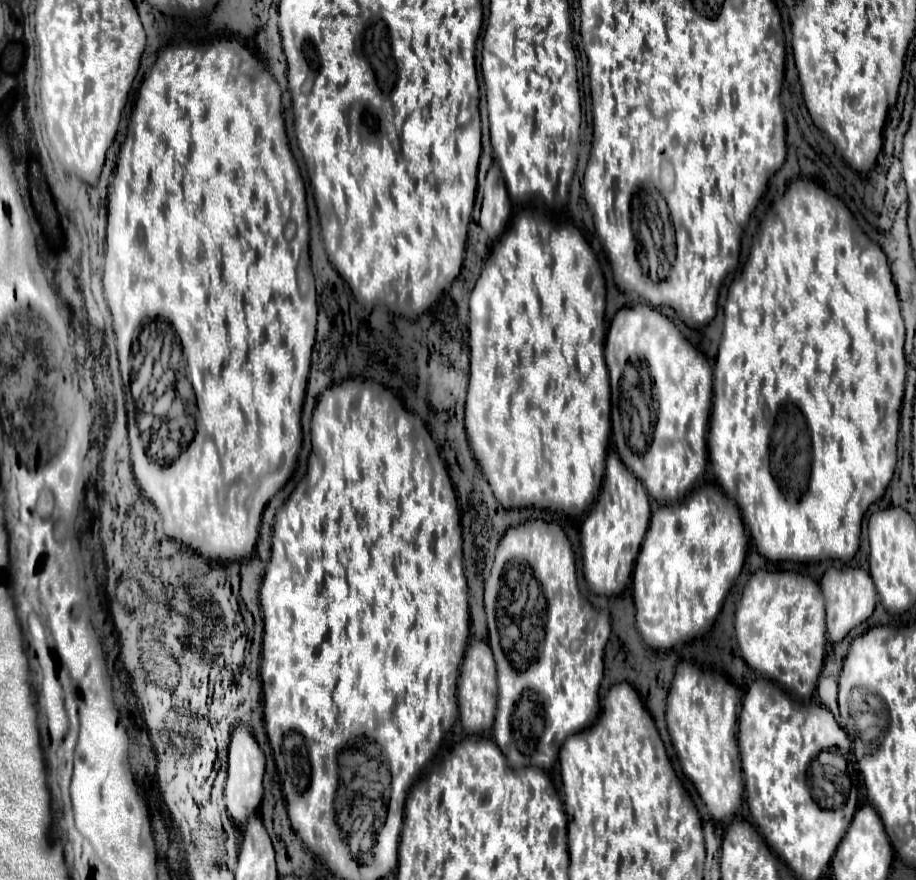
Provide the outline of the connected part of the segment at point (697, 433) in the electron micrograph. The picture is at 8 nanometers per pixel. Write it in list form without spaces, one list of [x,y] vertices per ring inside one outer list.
[[[639,304],[635,308],[621,308],[615,314],[608,328],[605,337],[604,356],[609,374],[623,374],[627,364],[645,364],[649,368],[649,376],[653,376],[653,386],[655,386],[655,396],[657,396],[657,420],[655,420],[655,436],[653,436],[651,428],[649,428],[649,432],[645,432],[641,426],[635,424],[635,420],[631,420],[631,414],[627,412],[627,408],[621,406],[621,378],[619,378],[617,390],[615,390],[615,386],[611,384],[611,376],[609,376],[613,446],[619,454],[621,462],[627,468],[631,468],[631,472],[645,484],[645,490],[649,492],[651,498],[655,498],[655,500],[685,498],[685,494],[695,486],[697,478],[705,472],[705,464],[707,464],[705,434],[707,434],[707,426],[709,426],[711,396],[713,396],[711,394],[713,392],[711,390],[711,386],[713,386],[711,364],[695,346],[691,346],[683,338],[683,334],[677,330],[677,326],[669,318],[665,318],[661,312],[653,310],[647,304]]]

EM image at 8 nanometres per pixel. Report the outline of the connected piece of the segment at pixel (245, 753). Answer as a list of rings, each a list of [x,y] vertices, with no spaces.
[[[237,724],[231,744],[229,744],[229,772],[227,772],[227,786],[225,786],[225,802],[227,802],[227,812],[229,818],[237,824],[243,826],[247,818],[257,812],[261,798],[263,798],[263,772],[265,772],[265,754],[257,746],[251,730],[243,724]]]

